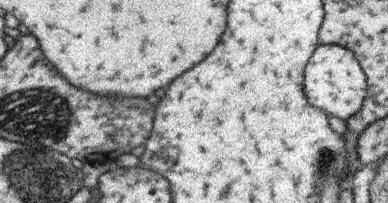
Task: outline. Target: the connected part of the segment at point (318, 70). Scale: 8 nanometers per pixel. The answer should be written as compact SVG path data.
M318 44L310 54L303 72L303 94L308 104L324 112L327 117L336 117L346 120L360 111L366 97L367 85L365 75L352 51L337 44Z

